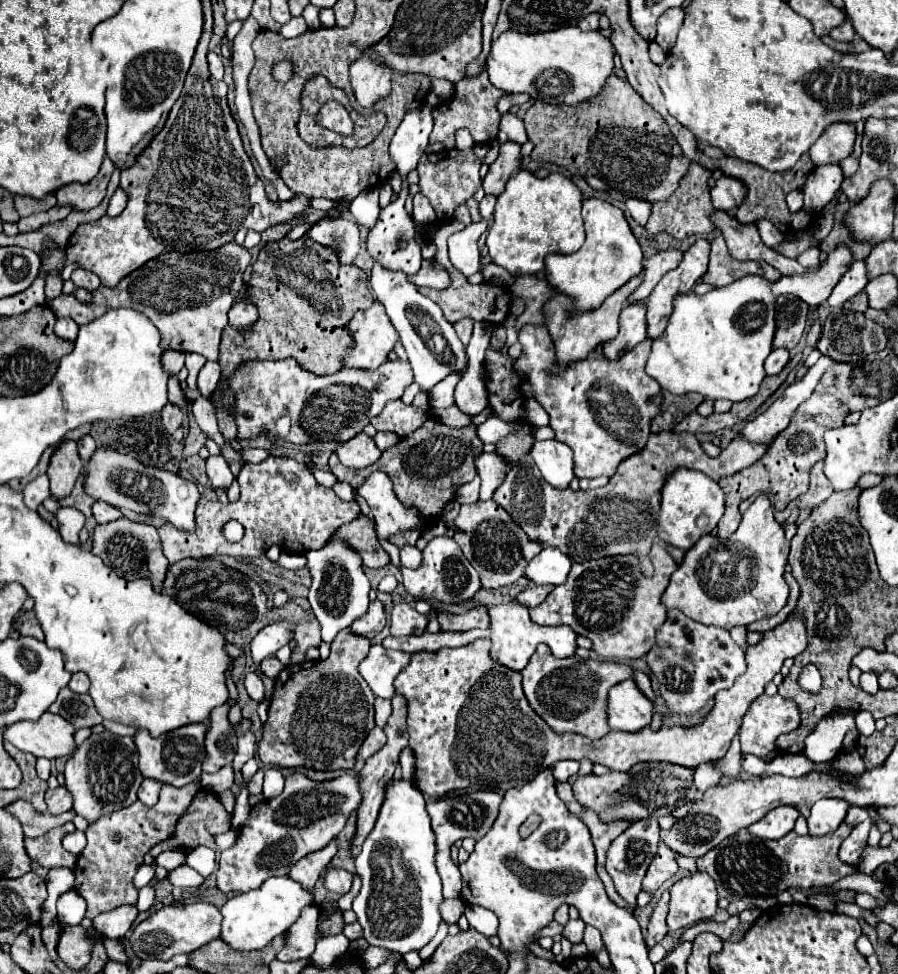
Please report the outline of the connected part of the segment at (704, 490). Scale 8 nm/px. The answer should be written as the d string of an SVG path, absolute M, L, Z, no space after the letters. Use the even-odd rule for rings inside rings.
M687 467L675 469L673 473L667 475L663 489L661 489L661 513L659 513L659 527L657 527L659 539L665 541L667 545L673 545L673 547L687 551L703 535L717 527L723 513L725 513L725 493L715 479L707 477L701 471L693 471ZM701 513L705 513L709 520ZM695 519L697 519L697 525L695 525Z

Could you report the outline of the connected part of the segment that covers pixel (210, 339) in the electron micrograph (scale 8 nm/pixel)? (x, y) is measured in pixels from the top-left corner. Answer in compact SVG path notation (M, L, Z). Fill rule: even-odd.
M227 243L215 251L177 253L165 251L147 261L141 269L129 273L117 287L99 285L91 303L81 303L75 295L59 295L49 301L57 317L71 317L79 325L101 317L115 307L129 307L145 313L161 331L165 351L201 353L209 361L219 361L221 331L227 325L227 311L243 289L243 273L251 261L251 253L237 243Z

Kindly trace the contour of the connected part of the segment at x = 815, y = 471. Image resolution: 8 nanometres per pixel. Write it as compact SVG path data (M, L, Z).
M817 461L813 465L813 469L811 469L811 487L809 487L809 493L801 495L785 511L774 511L775 519L778 523L784 524L793 509L799 509L799 511L809 509L809 511L813 511L815 507L825 503L831 495L833 495L833 487L829 485L829 479L823 475L823 461Z

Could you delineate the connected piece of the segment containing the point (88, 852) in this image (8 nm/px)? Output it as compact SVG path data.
M196 782L185 785L181 789L173 787L173 785L163 785L157 805L147 807L141 801L135 801L133 805L129 805L125 809L103 815L99 821L95 821L87 827L87 831L85 831L87 833L87 847L81 851L81 855L77 859L77 865L75 865L75 875L77 875L75 891L87 901L87 917L89 919L95 919L99 913L113 911L121 905L137 901L137 889L133 887L133 875L135 875L137 867L143 863L143 855L157 841L163 841L165 837L169 837L173 833L173 823L177 823L177 817L181 817L181 813L185 813L193 797L200 789L201 786Z

